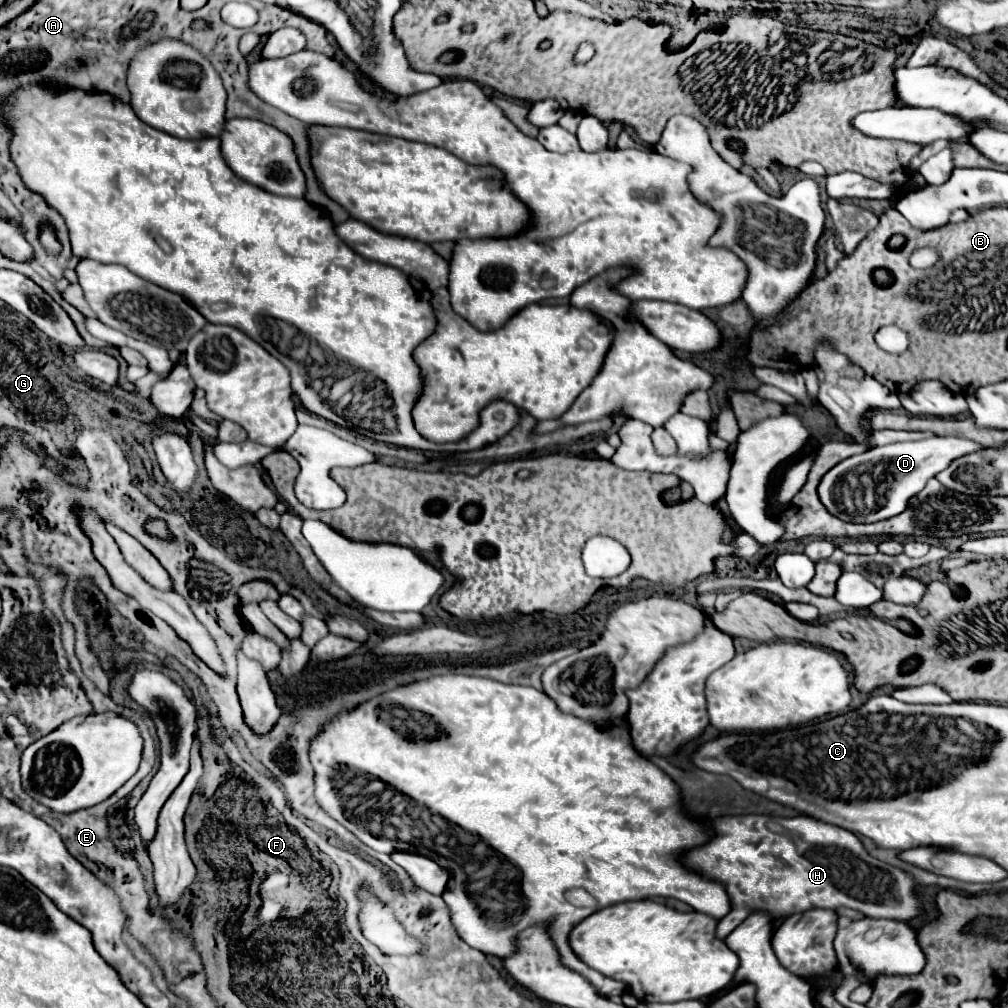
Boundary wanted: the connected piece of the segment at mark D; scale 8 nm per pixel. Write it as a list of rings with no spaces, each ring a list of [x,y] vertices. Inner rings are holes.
[[[930,437],[910,443],[892,443],[872,447],[862,455],[848,457],[830,469],[818,487],[820,501],[826,509],[848,523],[876,523],[902,513],[916,493],[926,487],[926,481],[936,477],[950,461],[986,449],[984,445],[962,437]]]

